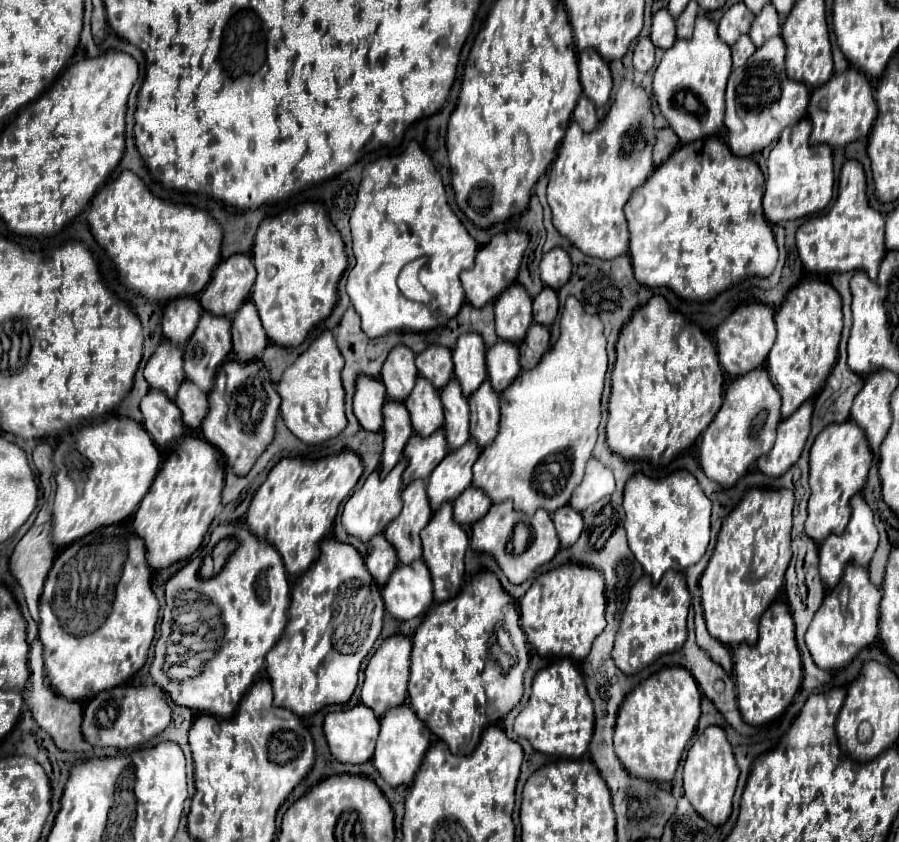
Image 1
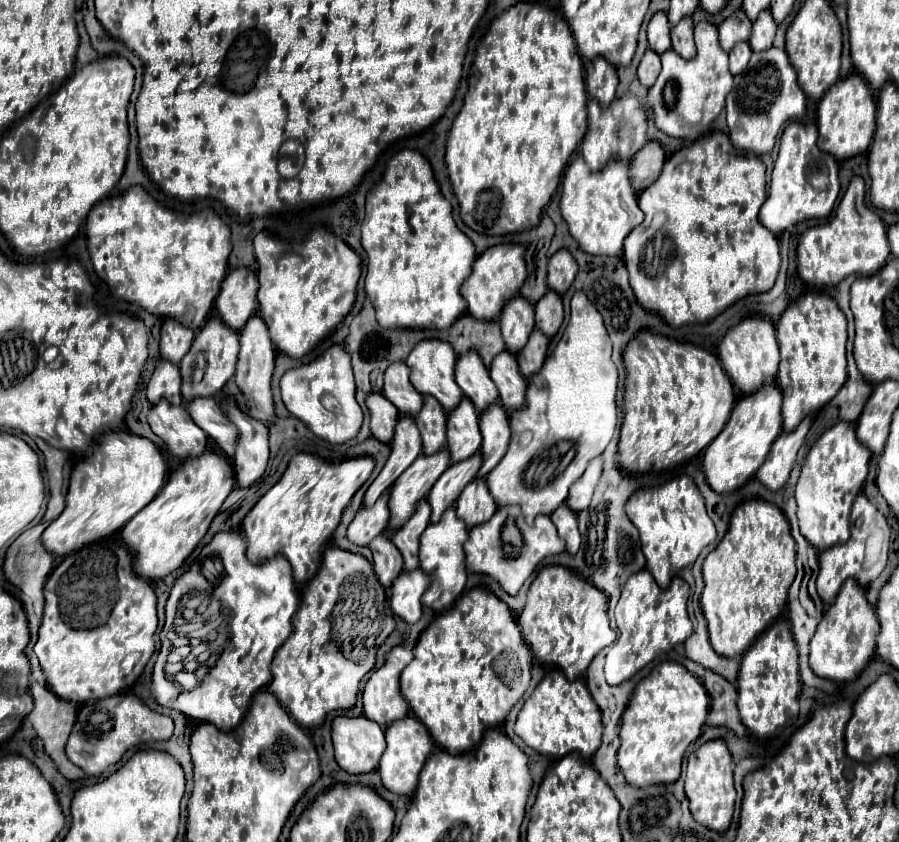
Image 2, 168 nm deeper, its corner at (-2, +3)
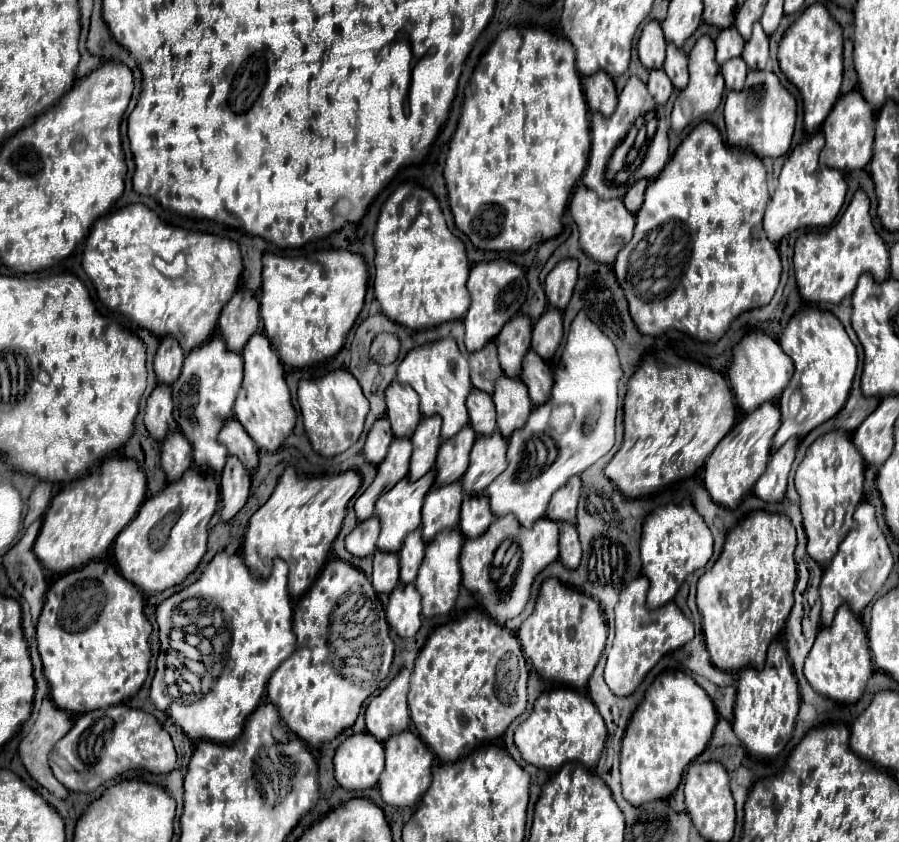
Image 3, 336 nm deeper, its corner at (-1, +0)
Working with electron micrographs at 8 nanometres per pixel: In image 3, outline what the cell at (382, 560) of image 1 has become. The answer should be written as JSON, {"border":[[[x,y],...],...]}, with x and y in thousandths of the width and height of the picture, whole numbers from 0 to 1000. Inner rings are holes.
{"border":[[[418,653],[416,658],[416,679],[414,679],[414,696],[423,705],[434,705],[440,694],[445,691],[445,677],[443,677],[443,660],[438,656],[425,656]]]}

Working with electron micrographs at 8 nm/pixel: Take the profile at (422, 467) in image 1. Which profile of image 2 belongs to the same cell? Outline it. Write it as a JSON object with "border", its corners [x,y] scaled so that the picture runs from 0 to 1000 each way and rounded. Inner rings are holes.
{"border":[[[491,533],[484,540],[466,540],[462,550],[435,576],[433,583],[433,624],[430,631],[442,631],[462,609],[466,595],[479,583],[479,576],[502,552],[499,536]]]}

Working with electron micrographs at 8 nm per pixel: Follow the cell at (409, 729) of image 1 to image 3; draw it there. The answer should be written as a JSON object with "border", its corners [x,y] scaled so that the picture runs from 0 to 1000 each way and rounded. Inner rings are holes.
{"border":[[[449,867],[432,876],[432,881],[427,881],[427,891],[429,891],[429,912],[420,929],[425,950],[443,960],[461,960],[481,929],[481,907],[483,907],[481,891],[476,891],[469,876],[456,867]]]}

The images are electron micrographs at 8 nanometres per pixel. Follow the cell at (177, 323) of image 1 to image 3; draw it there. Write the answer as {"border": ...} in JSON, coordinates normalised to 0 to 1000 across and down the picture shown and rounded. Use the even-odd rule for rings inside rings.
{"border":[[[196,401],[178,404],[178,413],[171,425],[171,439],[176,454],[191,456],[202,439],[202,430],[205,430],[205,416],[200,416],[200,406],[196,406]]]}

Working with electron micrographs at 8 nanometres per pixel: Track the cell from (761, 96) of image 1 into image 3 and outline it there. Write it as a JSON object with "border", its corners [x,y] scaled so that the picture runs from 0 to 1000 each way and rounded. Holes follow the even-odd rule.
{"border":[[[832,83],[825,107],[810,107],[805,143],[812,171],[834,173],[845,188],[872,185],[879,176],[888,124],[859,83]]]}

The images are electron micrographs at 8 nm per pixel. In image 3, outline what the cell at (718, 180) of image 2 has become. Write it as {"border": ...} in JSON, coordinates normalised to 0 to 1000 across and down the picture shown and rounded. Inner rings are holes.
{"border":[[[779,145],[763,162],[763,166],[754,173],[750,185],[745,188],[745,192],[739,197],[739,202],[721,219],[714,247],[707,254],[705,280],[703,280],[703,285],[699,285],[692,292],[692,297],[687,299],[687,306],[683,311],[683,316],[685,316],[683,323],[685,323],[687,337],[694,342],[694,349],[696,349],[699,361],[701,361],[703,380],[707,382],[707,387],[714,397],[732,399],[741,392],[759,392],[759,394],[770,397],[774,404],[796,406],[823,371],[852,363],[859,356],[859,352],[863,347],[863,340],[868,335],[868,304],[865,304],[865,297],[859,292],[859,287],[854,285],[854,280],[848,278],[848,259],[850,259],[850,249],[852,249],[854,238],[857,238],[857,230],[854,230],[854,221],[852,221],[852,200],[850,200],[848,190],[841,183],[836,183],[836,178],[821,176],[821,173],[810,173],[803,166],[796,150],[792,150],[790,145]]]}

